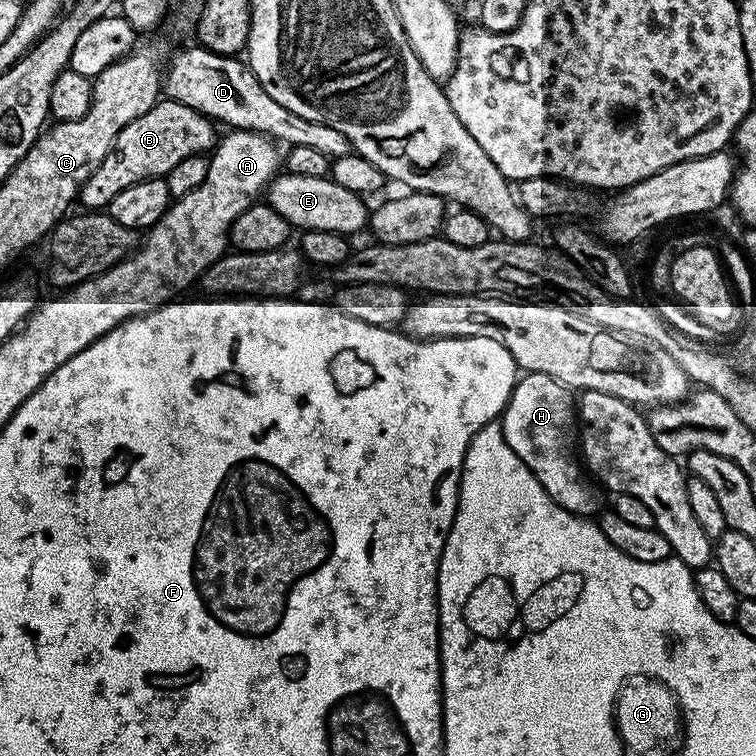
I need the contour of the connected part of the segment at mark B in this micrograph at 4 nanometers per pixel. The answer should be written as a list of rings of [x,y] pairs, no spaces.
[[[167,98],[157,100],[153,108],[134,118],[134,122],[130,122],[130,126],[123,128],[118,138],[114,138],[114,146],[106,158],[102,158],[98,170],[90,174],[87,182],[80,187],[79,203],[84,203],[83,207],[88,210],[107,209],[108,203],[118,198],[126,186],[167,177],[178,162],[211,153],[218,140],[215,126],[211,119],[190,106]]]

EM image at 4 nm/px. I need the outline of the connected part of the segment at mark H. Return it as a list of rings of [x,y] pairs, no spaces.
[[[546,374],[521,375],[502,413],[502,427],[510,450],[526,462],[553,502],[575,516],[592,518],[601,511],[602,505],[592,493],[593,481],[586,475],[585,465],[578,455],[578,408],[572,396],[569,389]]]

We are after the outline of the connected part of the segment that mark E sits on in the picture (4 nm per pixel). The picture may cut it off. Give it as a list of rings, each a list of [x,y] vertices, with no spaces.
[[[285,171],[273,178],[266,189],[266,202],[278,214],[286,218],[293,229],[300,228],[304,232],[339,232],[341,236],[351,237],[351,232],[365,231],[370,220],[369,205],[364,205],[361,193],[346,190],[346,186],[338,186],[328,176],[322,178],[306,178],[306,174],[294,174]]]

